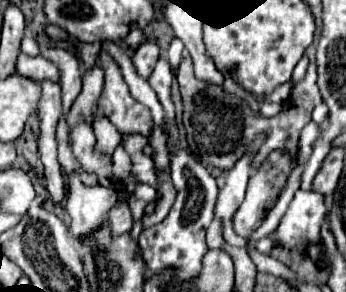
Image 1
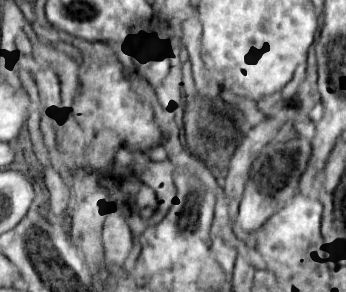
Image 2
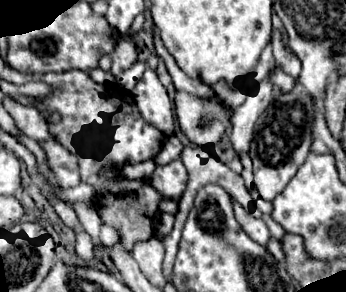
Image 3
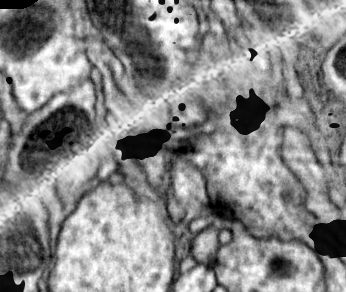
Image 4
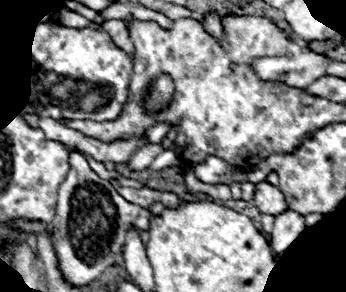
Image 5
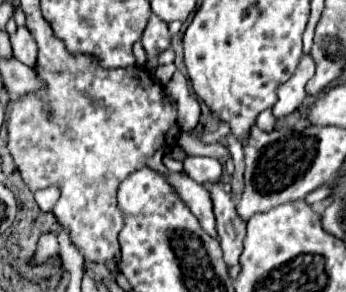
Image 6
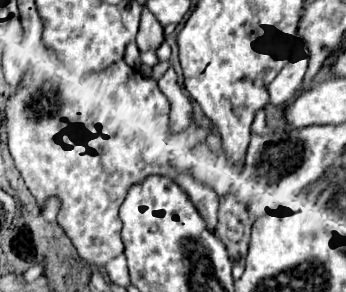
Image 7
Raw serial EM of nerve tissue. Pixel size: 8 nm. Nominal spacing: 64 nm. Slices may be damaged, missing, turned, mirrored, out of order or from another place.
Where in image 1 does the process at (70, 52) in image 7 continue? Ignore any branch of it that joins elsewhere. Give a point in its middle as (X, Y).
(94, 5)

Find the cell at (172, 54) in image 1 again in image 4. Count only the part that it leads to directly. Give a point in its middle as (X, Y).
(187, 185)

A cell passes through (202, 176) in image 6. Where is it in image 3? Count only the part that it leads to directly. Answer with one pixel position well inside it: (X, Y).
(171, 151)

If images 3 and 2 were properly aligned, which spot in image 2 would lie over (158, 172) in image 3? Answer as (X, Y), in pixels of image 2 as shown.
(150, 166)

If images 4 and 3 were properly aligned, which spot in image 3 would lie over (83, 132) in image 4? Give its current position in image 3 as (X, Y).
(260, 147)

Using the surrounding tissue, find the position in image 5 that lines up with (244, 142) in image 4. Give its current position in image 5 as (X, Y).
(218, 99)

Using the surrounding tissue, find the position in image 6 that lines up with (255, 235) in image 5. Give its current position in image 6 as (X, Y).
(194, 27)

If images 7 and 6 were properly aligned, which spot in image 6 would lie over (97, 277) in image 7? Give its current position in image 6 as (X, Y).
(91, 274)

